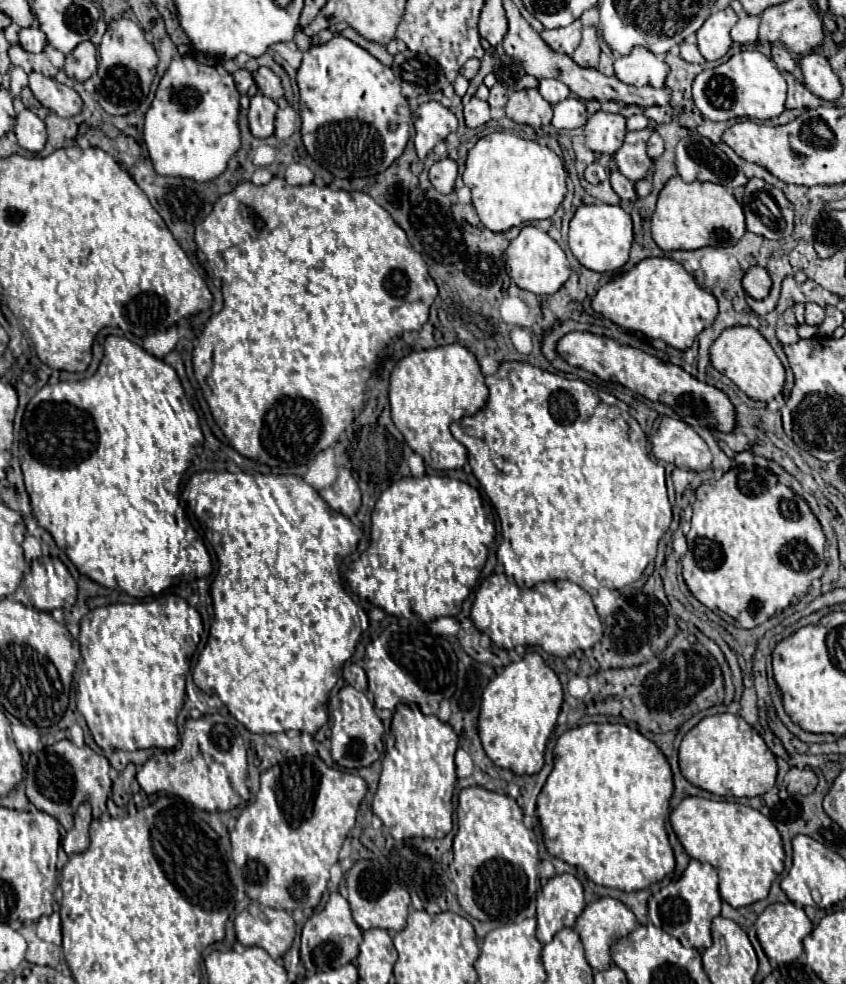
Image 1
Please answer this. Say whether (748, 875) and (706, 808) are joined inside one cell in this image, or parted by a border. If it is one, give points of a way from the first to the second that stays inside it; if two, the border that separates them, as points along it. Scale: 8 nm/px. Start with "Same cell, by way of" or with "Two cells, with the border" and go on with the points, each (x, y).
Same cell, by way of (744, 878), (736, 867)

